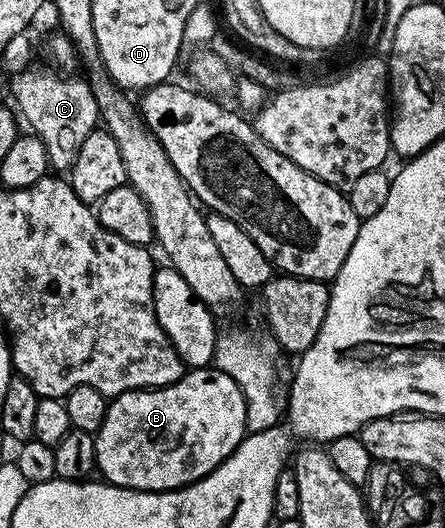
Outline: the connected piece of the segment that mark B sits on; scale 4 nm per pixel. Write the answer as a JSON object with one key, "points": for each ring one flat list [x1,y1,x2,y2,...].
{"points":[[209,367,206,369,188,369,182,379,173,385,163,385,161,389,138,389,131,393,120,393,108,402,106,419,100,430,94,435,96,438,96,468,99,476,109,485,121,485,123,489,146,489,150,493,163,493,165,489,182,489,185,485,192,485,202,479,210,471,224,462,228,456,239,447,246,436,248,420,246,419,246,403,244,393,221,369]]}

